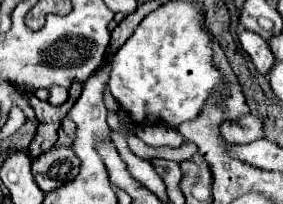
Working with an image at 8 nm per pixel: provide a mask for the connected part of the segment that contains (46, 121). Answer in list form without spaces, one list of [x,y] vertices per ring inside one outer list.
[[[74,83],[70,91],[70,100],[64,106],[50,106],[48,102],[42,102],[36,96],[30,96],[29,105],[36,112],[38,118],[38,130],[28,146],[30,158],[40,156],[42,152],[50,150],[58,140],[58,128],[62,124],[62,118],[68,114],[76,100],[79,98],[83,83]]]

